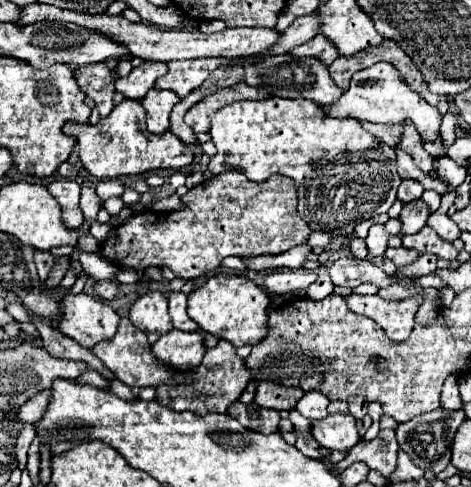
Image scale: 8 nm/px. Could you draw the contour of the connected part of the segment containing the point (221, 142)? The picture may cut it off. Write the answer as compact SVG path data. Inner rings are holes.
M268 98L268 100L244 100L234 102L212 114L210 128L212 142L216 146L216 156L210 160L208 170L212 174L222 174L228 170L244 172L252 182L264 182L270 174L282 174L296 182L298 188L298 214L308 222L312 230L330 232L334 236L350 236L354 228L370 220L372 216L384 214L396 202L396 192L402 178L396 172L396 152L386 144L380 144L370 132L366 132L354 118L328 118L312 100L288 100L288 98ZM370 148L382 148L384 152L366 152Z

